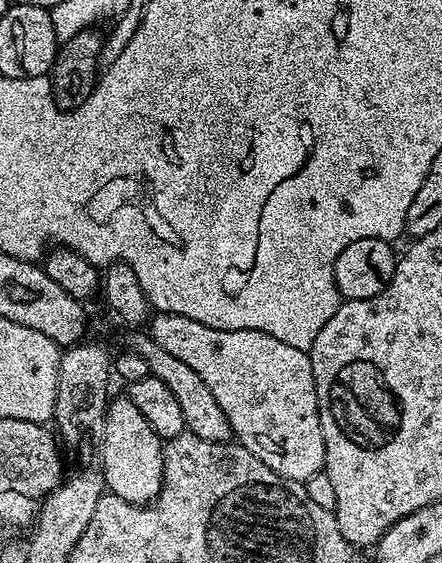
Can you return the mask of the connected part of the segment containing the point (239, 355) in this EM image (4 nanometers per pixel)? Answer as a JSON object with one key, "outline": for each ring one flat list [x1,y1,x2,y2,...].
{"outline":[[155,315,149,321,148,331,157,344,168,350,168,354,176,354,180,362,200,374,204,386,212,390,212,398,216,398,220,410,224,410,233,439,260,458,264,466,284,478,299,482,325,469,326,447,324,430,320,426,316,382,312,378,312,362,303,349,288,346,288,342,280,342,280,338,272,338,272,334,260,330,216,330,187,316]]}

